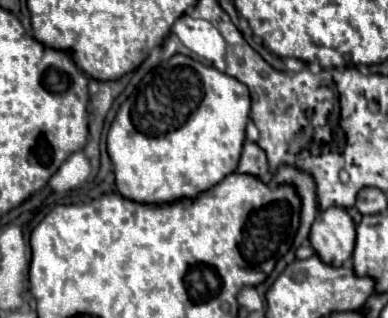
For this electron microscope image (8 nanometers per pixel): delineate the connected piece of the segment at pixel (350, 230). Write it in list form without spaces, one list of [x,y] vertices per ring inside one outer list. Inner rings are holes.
[[[328,208],[320,212],[310,228],[310,244],[324,264],[344,264],[354,248],[354,222],[344,208]]]

